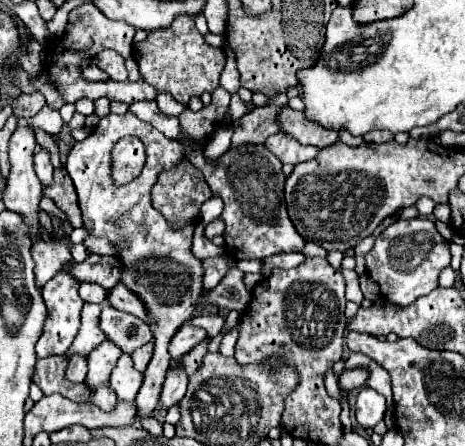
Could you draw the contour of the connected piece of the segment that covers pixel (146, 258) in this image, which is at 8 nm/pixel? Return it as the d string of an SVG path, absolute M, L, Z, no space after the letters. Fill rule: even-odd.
M128 112L124 116L104 116L86 140L74 142L66 160L66 170L78 192L84 228L90 230L90 236L84 240L86 250L94 254L116 254L110 244L122 246L122 252L118 254L124 266L122 284L134 290L150 312L150 324L154 330L154 356L144 372L142 388L134 400L138 420L152 416L172 360L168 354L170 336L174 336L174 332L192 316L202 292L202 266L200 260L190 252L194 224L172 228L168 226L166 218L150 204L150 188L156 183L158 174L178 166L186 158L186 144L182 144L182 140L162 136L162 132ZM126 134L142 140L146 146L146 164L140 176L130 184L116 186L110 180L111 151L114 144Z

